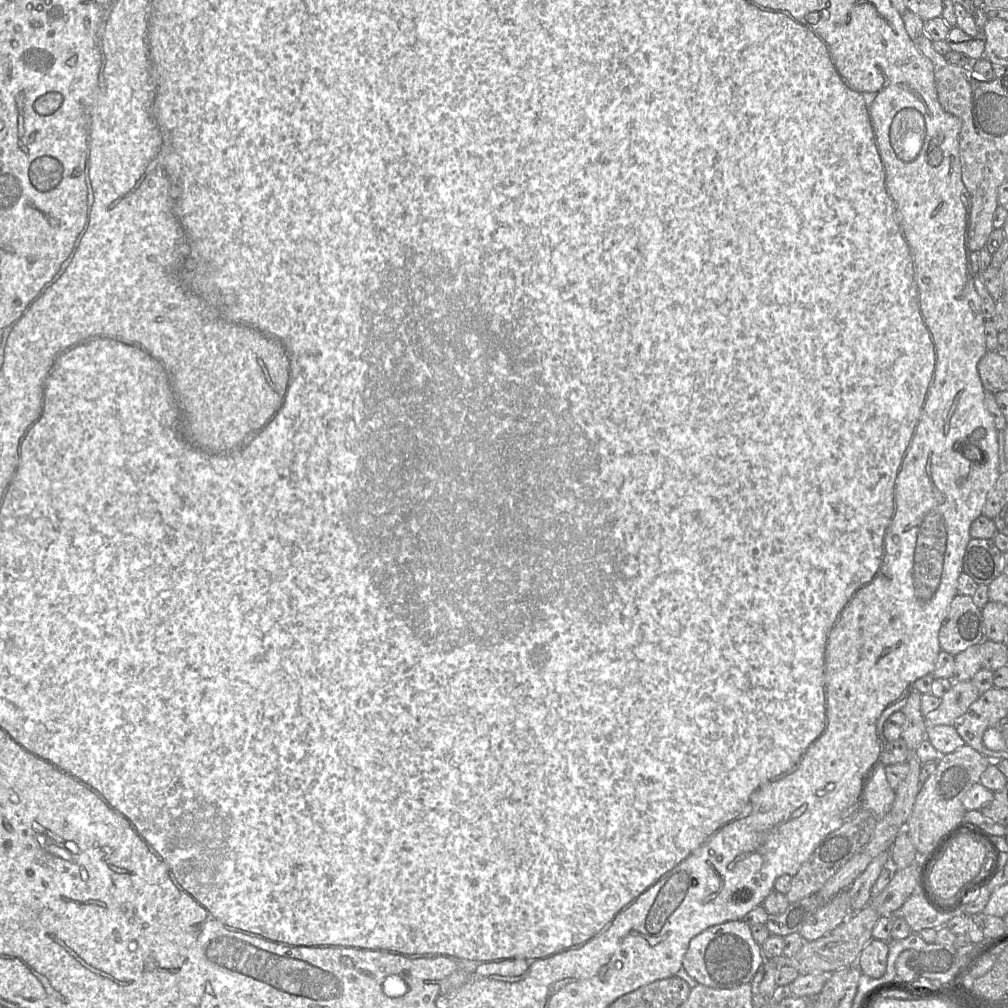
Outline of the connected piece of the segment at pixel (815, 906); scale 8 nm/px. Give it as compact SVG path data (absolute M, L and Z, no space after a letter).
M811 895L795 903L777 915L769 915L766 922L770 935L788 936L799 933L805 922L825 903L819 895Z

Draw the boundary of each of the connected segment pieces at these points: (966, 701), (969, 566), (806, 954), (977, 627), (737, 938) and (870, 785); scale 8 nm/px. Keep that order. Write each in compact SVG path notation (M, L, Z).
M972 681L952 682L950 690L941 698L939 707L925 715L927 727L954 726L980 695Z
M971 538L963 558L963 573L978 585L988 586L1002 574L1003 553L991 539Z
M869 905L852 913L842 924L825 936L805 942L800 951L793 957L781 956L775 960L778 968L790 966L795 968L799 975L831 974L850 965L856 965L856 961L864 946L872 939L872 929L880 915Z
M956 595L940 631L941 650L953 656L985 640L981 610L971 596Z
M734 920L711 926L691 939L682 961L682 968L698 984L714 989L732 989L750 983L765 960L761 946L753 939L750 926L743 920Z
M879 763L866 782L864 790L864 807L871 810L877 818L884 817L895 800L895 790L886 778L885 765Z

